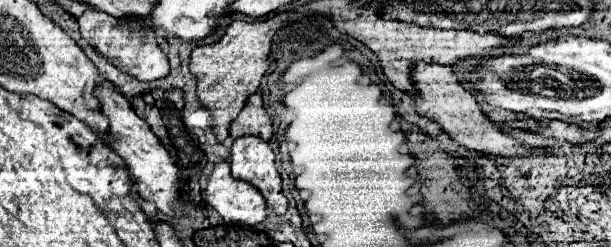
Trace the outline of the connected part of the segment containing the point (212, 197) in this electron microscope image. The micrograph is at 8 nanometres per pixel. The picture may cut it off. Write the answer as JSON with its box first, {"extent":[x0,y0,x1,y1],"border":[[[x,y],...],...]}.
{"extent":[207,157,267,225],"border":[[[217,157],[207,185],[207,203],[227,221],[257,225],[267,217],[267,203],[251,183],[233,179],[229,161]]]}

